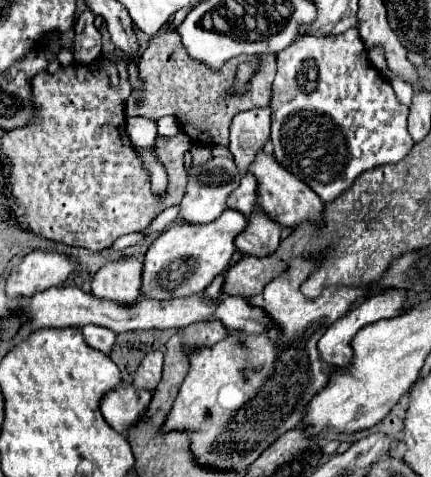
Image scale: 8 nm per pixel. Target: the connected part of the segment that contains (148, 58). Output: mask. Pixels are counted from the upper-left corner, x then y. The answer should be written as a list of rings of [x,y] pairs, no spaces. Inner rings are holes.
[[[176,31],[160,33],[150,41],[148,49],[140,57],[144,89],[141,89],[137,96],[132,92],[126,101],[126,116],[141,116],[158,121],[164,116],[171,115],[182,123],[184,133],[190,137],[194,145],[228,147],[228,127],[232,117],[240,111],[268,107],[270,85],[276,73],[276,55],[264,55],[264,61],[260,63],[260,67],[256,67],[256,73],[248,85],[248,91],[242,95],[228,95],[226,89],[234,83],[232,77],[236,77],[238,63],[242,63],[242,59],[230,61],[228,65],[224,65],[222,71],[204,69],[204,65],[188,57]]]

